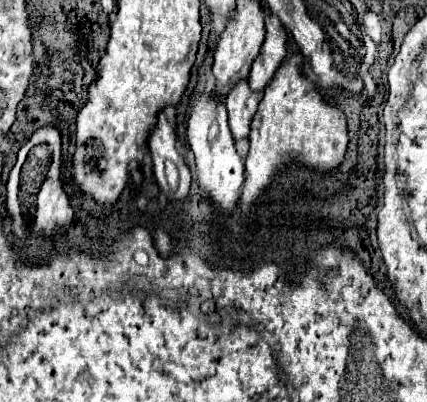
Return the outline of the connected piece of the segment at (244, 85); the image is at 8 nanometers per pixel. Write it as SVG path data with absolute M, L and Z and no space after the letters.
M240 80L228 92L224 104L228 108L228 122L230 122L232 136L236 140L248 138L250 122L254 118L254 112L260 100L262 100L262 92L252 92L252 88L248 86L248 80Z

